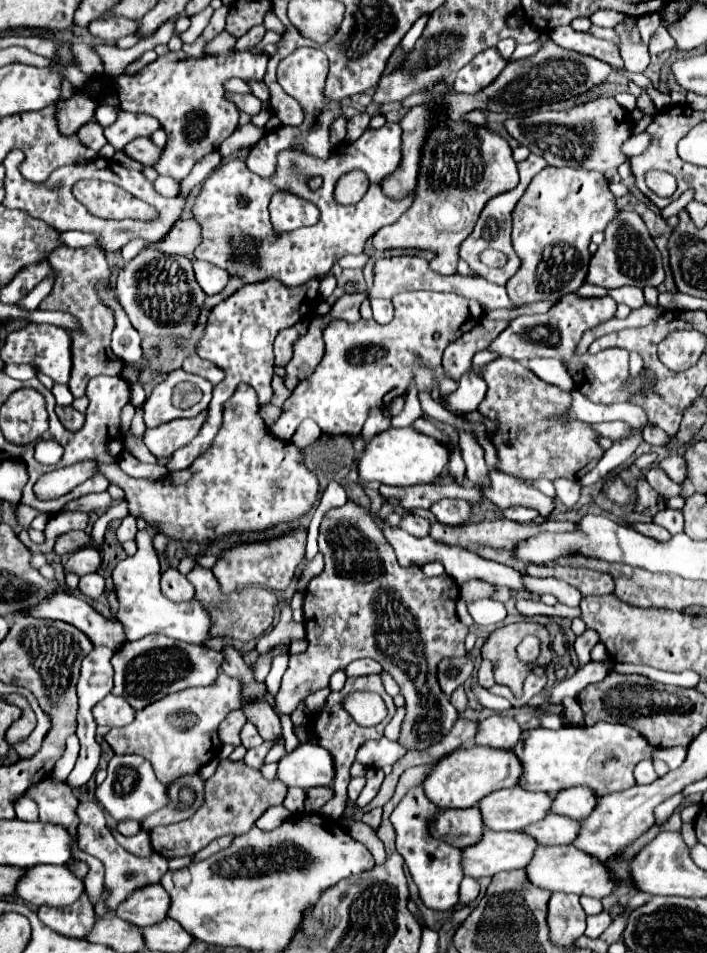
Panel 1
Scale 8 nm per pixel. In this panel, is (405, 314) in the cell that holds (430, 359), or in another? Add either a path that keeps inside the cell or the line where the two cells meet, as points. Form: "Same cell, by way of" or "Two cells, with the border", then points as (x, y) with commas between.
Same cell, by way of (423, 351)

